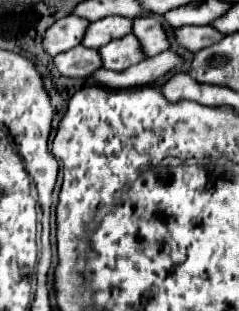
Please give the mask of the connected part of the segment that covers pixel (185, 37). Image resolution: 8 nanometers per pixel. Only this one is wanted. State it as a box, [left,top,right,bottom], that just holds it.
[175,25,223,51]

